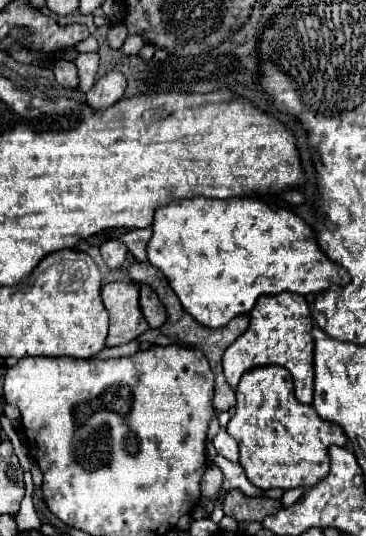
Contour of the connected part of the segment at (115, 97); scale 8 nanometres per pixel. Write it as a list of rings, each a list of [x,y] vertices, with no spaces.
[[[111,71],[107,75],[103,75],[93,87],[91,91],[85,95],[87,97],[87,105],[91,105],[93,111],[101,111],[107,109],[111,105],[115,105],[125,91],[125,77],[119,71]]]

